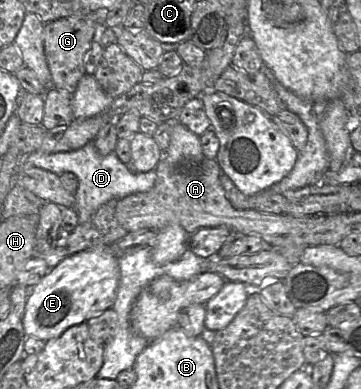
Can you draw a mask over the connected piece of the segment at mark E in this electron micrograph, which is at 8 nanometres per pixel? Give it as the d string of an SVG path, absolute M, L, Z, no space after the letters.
M104 246L70 255L52 268L30 290L23 316L26 335L48 341L112 308L120 281L118 259L110 246Z

